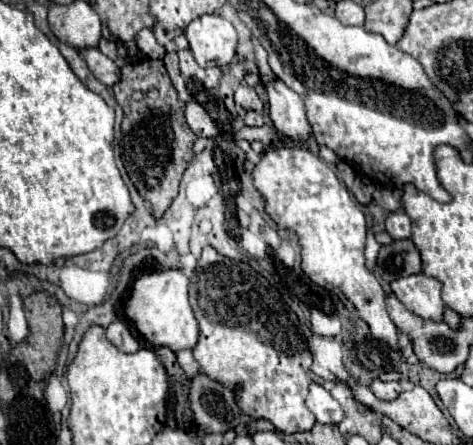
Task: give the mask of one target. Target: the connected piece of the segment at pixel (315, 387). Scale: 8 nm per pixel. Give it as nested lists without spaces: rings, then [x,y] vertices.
[[[313,382],[309,386],[307,406],[315,414],[319,424],[339,424],[343,420],[343,410],[339,402],[321,384]]]

